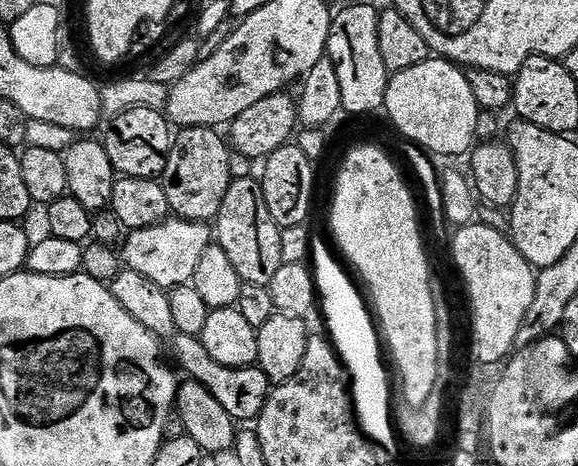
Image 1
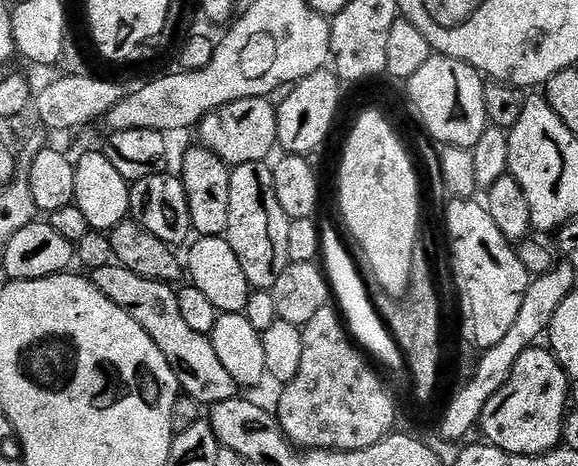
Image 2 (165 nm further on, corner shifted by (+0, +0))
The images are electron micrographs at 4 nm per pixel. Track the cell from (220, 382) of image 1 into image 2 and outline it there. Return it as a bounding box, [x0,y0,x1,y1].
[90,262,238,406]

